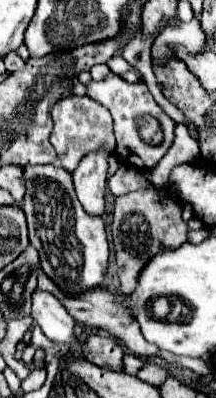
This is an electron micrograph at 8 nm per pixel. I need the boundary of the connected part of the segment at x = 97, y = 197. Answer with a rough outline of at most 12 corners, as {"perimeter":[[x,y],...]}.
{"perimeter":[[93,151],[73,171],[77,199],[91,215],[105,211],[107,159]]}

